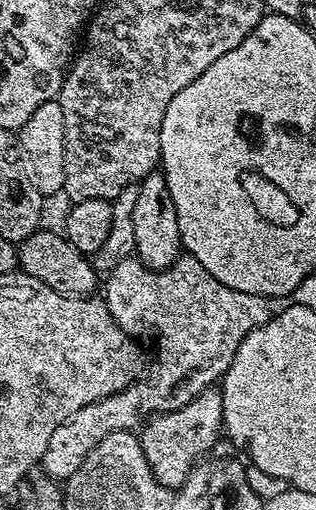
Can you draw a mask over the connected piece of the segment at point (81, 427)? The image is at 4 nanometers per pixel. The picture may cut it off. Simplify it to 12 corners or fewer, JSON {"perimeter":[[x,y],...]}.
{"perimeter":[[180,254],[128,257],[101,287],[122,331],[152,327],[151,383],[77,409],[41,469],[73,477],[109,433],[216,386],[272,300]]}

